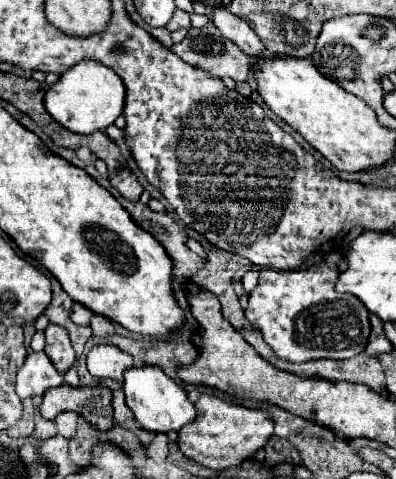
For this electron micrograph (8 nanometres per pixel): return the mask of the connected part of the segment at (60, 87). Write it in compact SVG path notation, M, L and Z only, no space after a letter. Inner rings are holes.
M81 61L67 69L53 85L45 89L43 103L47 113L73 133L103 131L123 113L125 85L113 69L95 61Z

